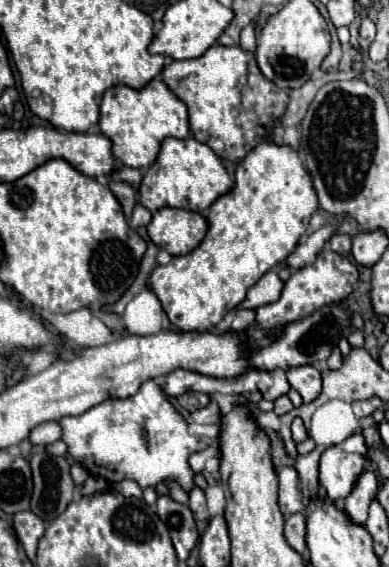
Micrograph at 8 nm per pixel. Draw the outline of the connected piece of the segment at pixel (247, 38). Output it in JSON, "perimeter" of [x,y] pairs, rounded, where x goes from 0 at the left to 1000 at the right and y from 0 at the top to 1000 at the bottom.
{"perimeter":[[[656,32],[625,55],[620,55],[620,72],[614,83],[630,90],[650,90],[656,86],[656,44],[668,39],[666,32]]]}

